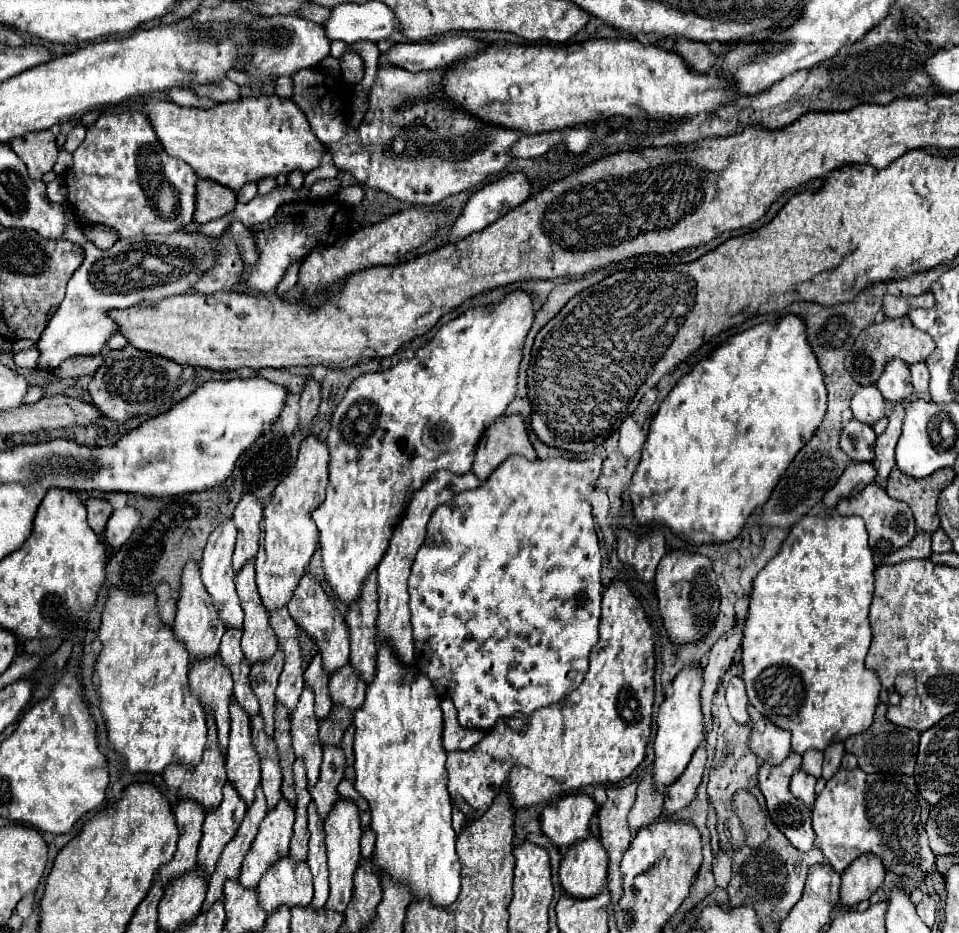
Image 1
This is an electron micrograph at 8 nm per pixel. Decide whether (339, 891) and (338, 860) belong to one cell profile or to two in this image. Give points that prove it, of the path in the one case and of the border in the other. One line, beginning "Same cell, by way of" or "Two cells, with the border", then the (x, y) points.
Same cell, by way of (343, 882)

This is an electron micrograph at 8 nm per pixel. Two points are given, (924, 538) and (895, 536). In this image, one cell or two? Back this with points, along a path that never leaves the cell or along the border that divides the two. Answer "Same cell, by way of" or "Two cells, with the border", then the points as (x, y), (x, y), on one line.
Two cells, with the border (876, 561), (906, 547), (910, 541), (914, 540), (918, 529)

